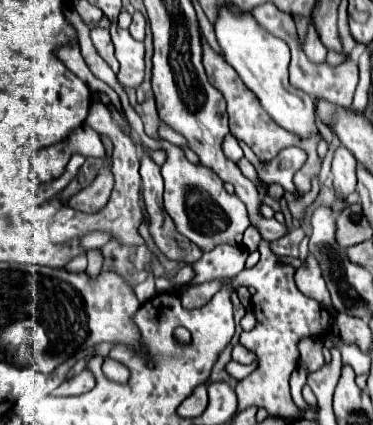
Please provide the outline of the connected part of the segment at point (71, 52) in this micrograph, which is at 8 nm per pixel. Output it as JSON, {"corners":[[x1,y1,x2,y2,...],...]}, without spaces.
{"corners":[[78,45,62,47,56,55,66,63,66,67,68,67,74,75,78,75,78,77,90,87,90,91,106,93,106,95,110,97,110,102,114,105,116,110,124,115,118,94,111,87,108,87,104,81,96,79,96,77,90,73,90,69,86,67,86,63,84,63,84,59,82,59,82,55,80,55,80,47,78,47]]}

